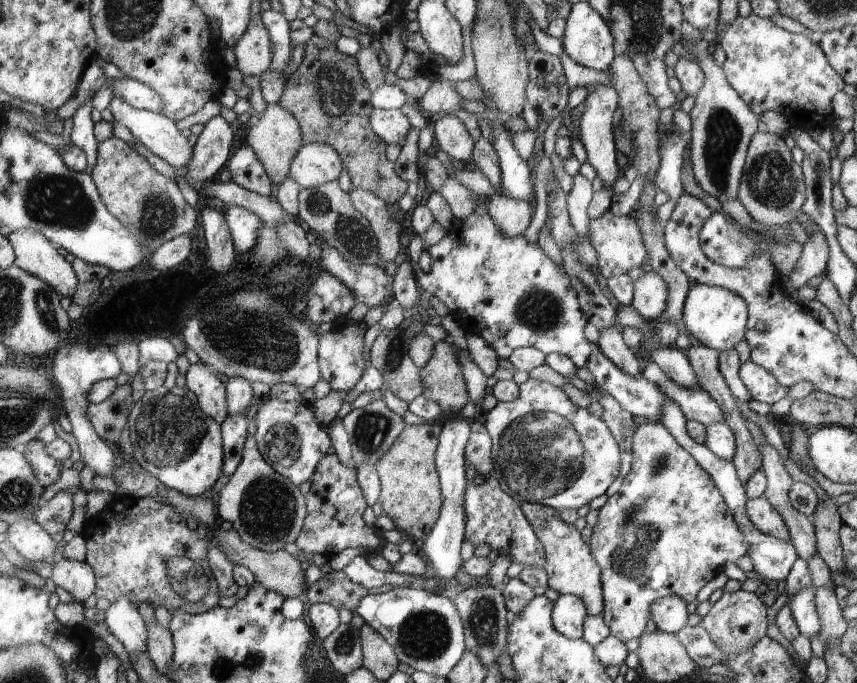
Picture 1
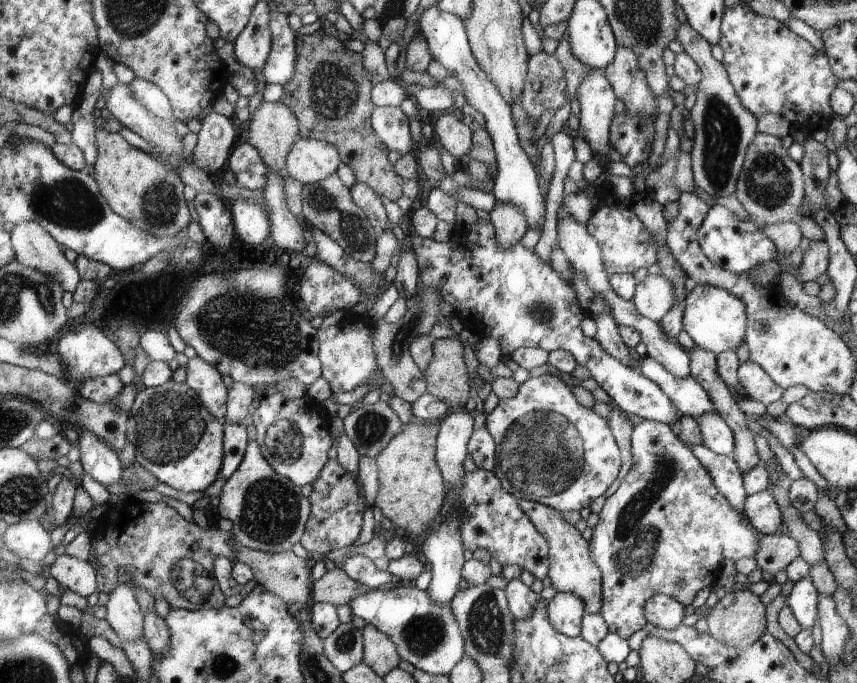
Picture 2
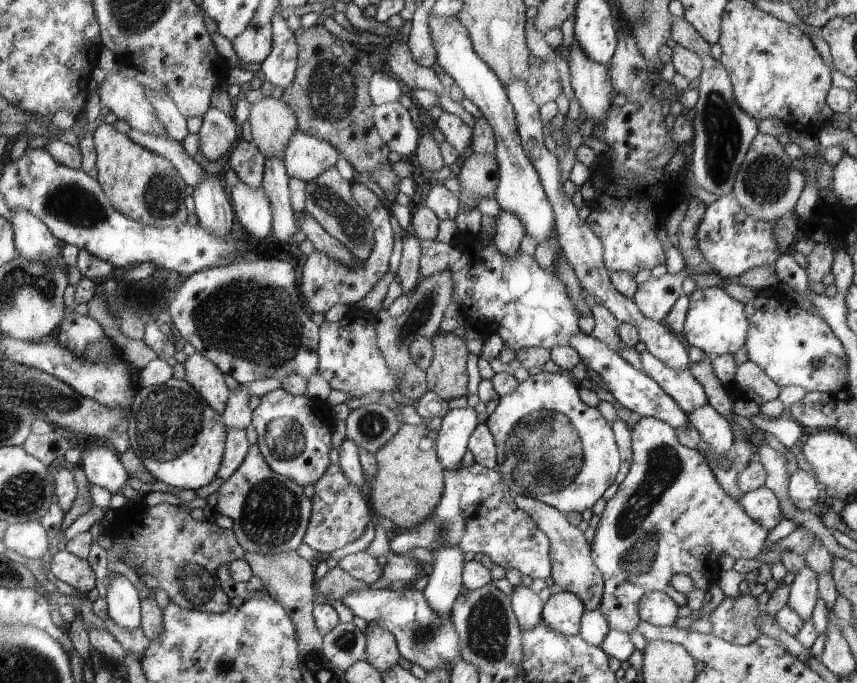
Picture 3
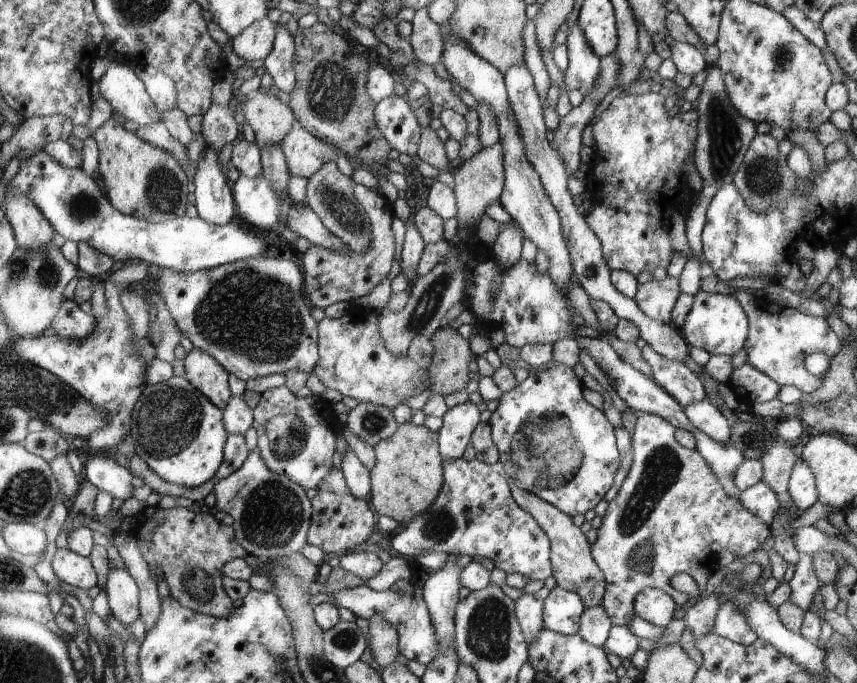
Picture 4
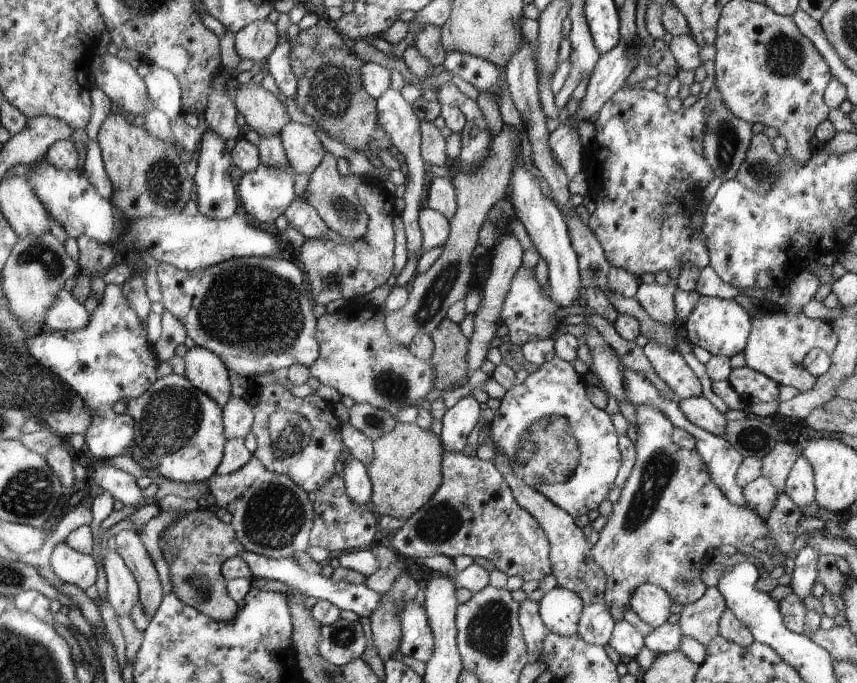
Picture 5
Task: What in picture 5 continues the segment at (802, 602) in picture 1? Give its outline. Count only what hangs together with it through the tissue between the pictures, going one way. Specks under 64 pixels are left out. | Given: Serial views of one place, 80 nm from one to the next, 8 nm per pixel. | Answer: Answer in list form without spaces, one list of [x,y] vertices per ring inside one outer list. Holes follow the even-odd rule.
[[[805,545],[799,549],[794,558],[795,567],[792,572],[790,588],[803,602],[806,596],[810,596],[813,586],[817,583],[818,557],[821,554],[812,547]]]

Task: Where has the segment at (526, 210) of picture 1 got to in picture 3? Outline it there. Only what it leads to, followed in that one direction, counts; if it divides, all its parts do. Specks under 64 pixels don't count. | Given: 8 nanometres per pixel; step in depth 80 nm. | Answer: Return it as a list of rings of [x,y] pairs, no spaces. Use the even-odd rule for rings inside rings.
[[[500,211],[495,217],[494,246],[506,256],[516,256],[522,238],[527,234],[523,222],[512,211]]]

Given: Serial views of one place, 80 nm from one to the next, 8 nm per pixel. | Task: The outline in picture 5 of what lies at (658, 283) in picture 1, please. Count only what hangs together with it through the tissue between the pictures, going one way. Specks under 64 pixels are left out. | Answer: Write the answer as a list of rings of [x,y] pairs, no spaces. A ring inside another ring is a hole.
[[[670,281],[666,285],[658,283],[640,283],[636,294],[633,296],[656,322],[672,325],[676,319],[674,293],[677,284]]]

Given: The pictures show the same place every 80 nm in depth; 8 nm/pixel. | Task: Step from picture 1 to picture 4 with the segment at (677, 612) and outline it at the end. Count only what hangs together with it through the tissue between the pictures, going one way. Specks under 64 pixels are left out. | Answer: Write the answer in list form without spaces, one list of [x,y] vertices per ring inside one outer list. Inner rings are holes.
[[[643,588],[634,599],[633,611],[636,615],[660,628],[670,624],[674,618],[676,601],[660,589]]]

